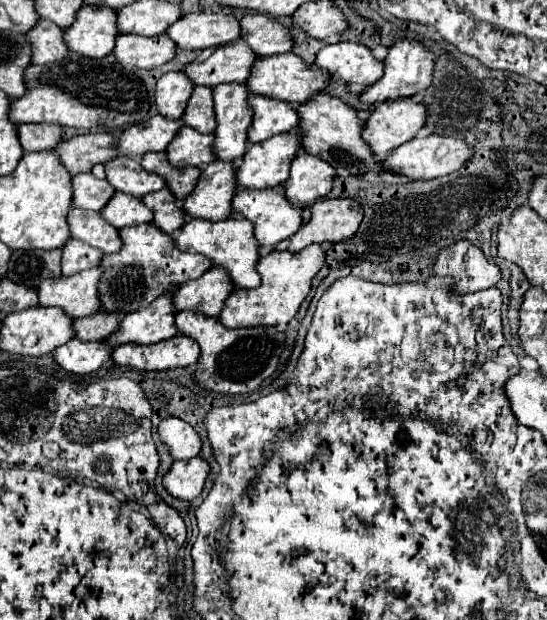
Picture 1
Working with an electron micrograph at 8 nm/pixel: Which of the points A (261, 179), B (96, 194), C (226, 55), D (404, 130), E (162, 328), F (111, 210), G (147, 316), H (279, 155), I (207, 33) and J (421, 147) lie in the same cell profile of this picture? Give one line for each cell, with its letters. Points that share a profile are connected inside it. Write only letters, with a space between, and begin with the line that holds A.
A H
B
C
D
E G
F
I
J

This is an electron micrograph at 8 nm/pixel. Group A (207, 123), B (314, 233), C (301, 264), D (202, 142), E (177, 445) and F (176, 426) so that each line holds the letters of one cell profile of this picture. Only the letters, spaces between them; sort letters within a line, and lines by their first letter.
A
B
C
D
E F

